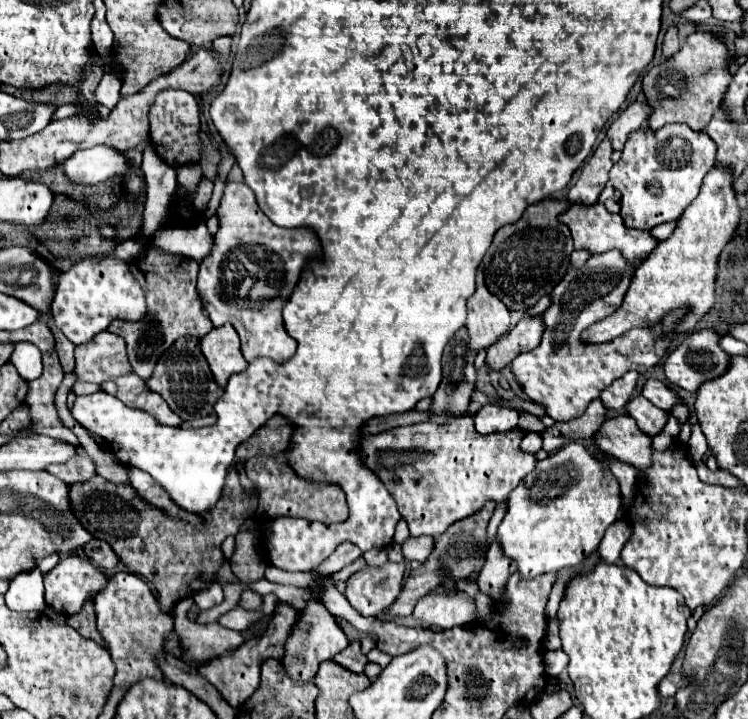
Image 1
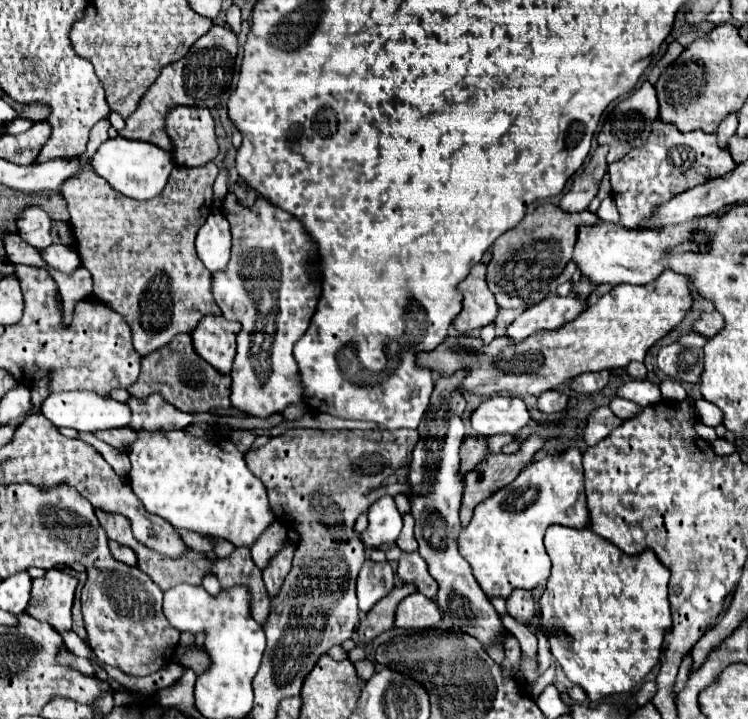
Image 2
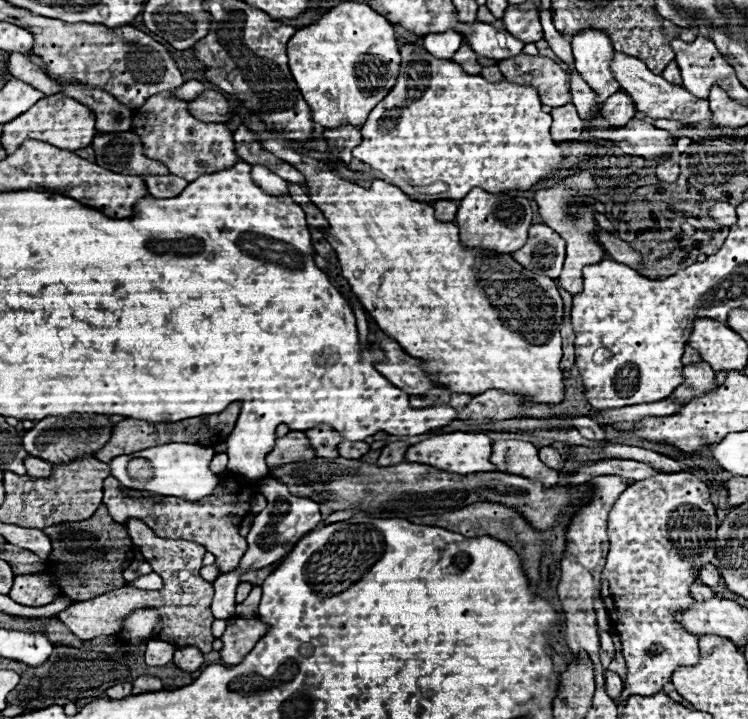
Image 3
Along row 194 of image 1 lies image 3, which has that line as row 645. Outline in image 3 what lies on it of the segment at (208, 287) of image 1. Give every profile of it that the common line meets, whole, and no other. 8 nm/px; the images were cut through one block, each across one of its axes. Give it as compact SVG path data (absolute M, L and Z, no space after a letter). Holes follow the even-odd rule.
M232 616L226 620L226 632L222 634L222 650L220 650L220 658L224 664L236 666L244 660L244 656L250 652L250 648L254 648L254 644L266 636L268 626L264 622L260 622L258 618L240 618L240 616Z

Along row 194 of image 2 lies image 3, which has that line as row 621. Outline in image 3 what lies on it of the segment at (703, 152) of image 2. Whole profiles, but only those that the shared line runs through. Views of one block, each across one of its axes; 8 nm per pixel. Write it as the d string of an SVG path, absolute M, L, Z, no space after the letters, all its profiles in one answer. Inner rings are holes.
M688 472L646 478L628 486L616 500L608 518L610 552L602 572L602 600L620 638L622 656L628 668L624 680L626 696L650 696L670 682L670 676L678 666L694 666L698 662L698 636L688 634L678 622L674 622L674 610L694 602L688 590L702 564L714 560L716 528L716 508L710 500L708 486Z

